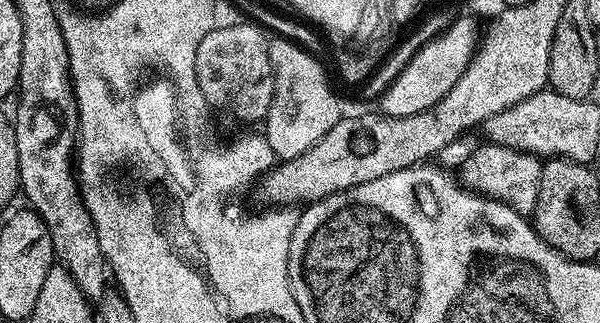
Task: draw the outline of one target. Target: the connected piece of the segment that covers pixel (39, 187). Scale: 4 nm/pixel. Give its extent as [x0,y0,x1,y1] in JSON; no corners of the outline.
[20,157,106,297]

